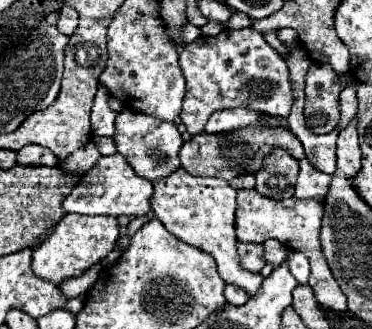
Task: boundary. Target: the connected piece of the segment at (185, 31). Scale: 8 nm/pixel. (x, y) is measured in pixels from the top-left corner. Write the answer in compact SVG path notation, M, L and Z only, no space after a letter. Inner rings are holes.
M186 22L186 24L182 26L182 32L180 32L180 44L186 46L186 44L194 42L198 36L202 36L202 34L200 34L200 28L194 26L194 24L190 24L190 22Z

